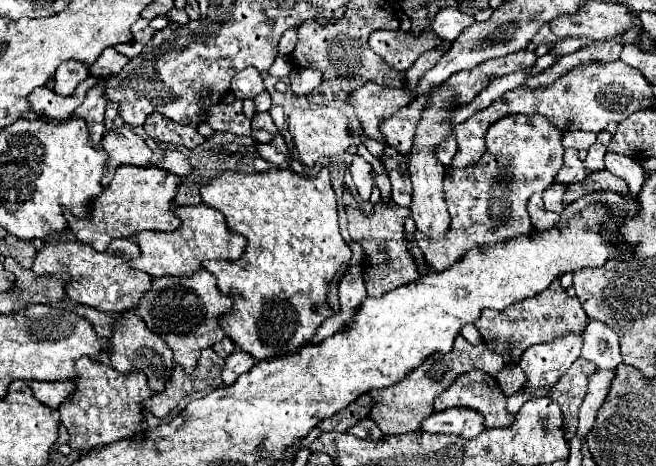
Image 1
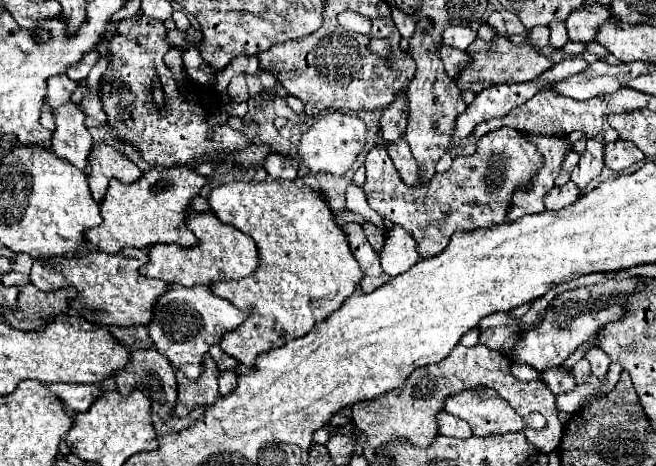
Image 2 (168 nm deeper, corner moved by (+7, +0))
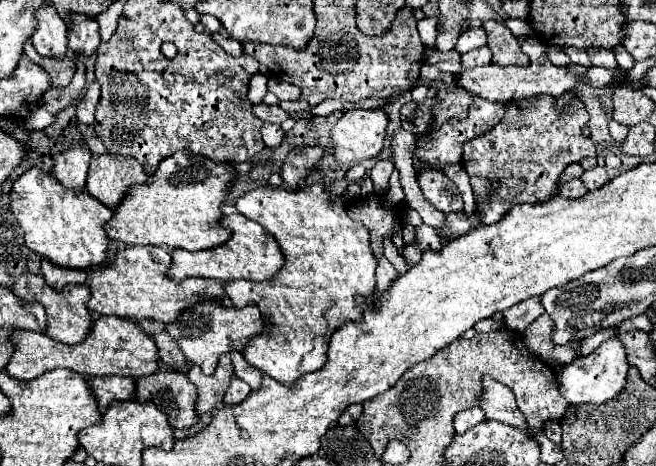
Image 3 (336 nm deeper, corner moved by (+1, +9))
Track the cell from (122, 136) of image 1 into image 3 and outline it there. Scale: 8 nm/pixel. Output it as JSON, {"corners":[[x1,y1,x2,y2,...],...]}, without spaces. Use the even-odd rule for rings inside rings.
{"corners":[[109,154,93,156,87,174,87,192,101,200,103,206,115,210,125,194,129,194,131,186,145,184,147,174,143,166,135,158,113,158]]}

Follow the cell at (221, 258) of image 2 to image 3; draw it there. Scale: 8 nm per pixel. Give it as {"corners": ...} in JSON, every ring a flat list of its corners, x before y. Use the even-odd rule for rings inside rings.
{"corners":[[243,214,225,216,221,224,231,230,231,238,227,240,227,244,201,252,173,250,171,252,173,266,169,268,169,278,173,278,175,282,181,282,185,278,217,278,223,282,231,282,231,280,263,282,263,280,271,280,281,270,281,266,285,264,285,256,277,240,263,226,245,218]]}

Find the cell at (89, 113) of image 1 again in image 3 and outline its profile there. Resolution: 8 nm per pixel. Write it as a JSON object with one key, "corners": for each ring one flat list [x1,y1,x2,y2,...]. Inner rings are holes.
{"corners":[[73,144,67,152,57,154,55,168,51,174,65,188,85,190,89,160,91,160,91,152,83,144]]}

